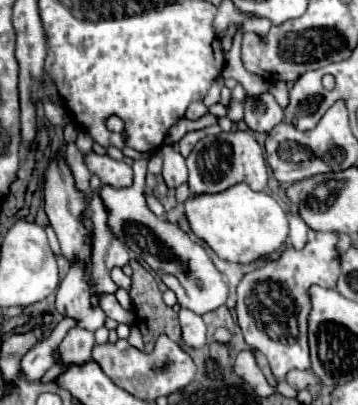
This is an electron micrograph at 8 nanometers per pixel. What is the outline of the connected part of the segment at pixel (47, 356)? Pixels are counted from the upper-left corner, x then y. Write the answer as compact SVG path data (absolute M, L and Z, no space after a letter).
M63 318L47 340L41 340L23 356L23 360L21 360L21 378L23 380L35 382L49 370L49 366L53 366L53 352L59 348L61 340L73 326L77 326L77 322L73 322L71 318Z

